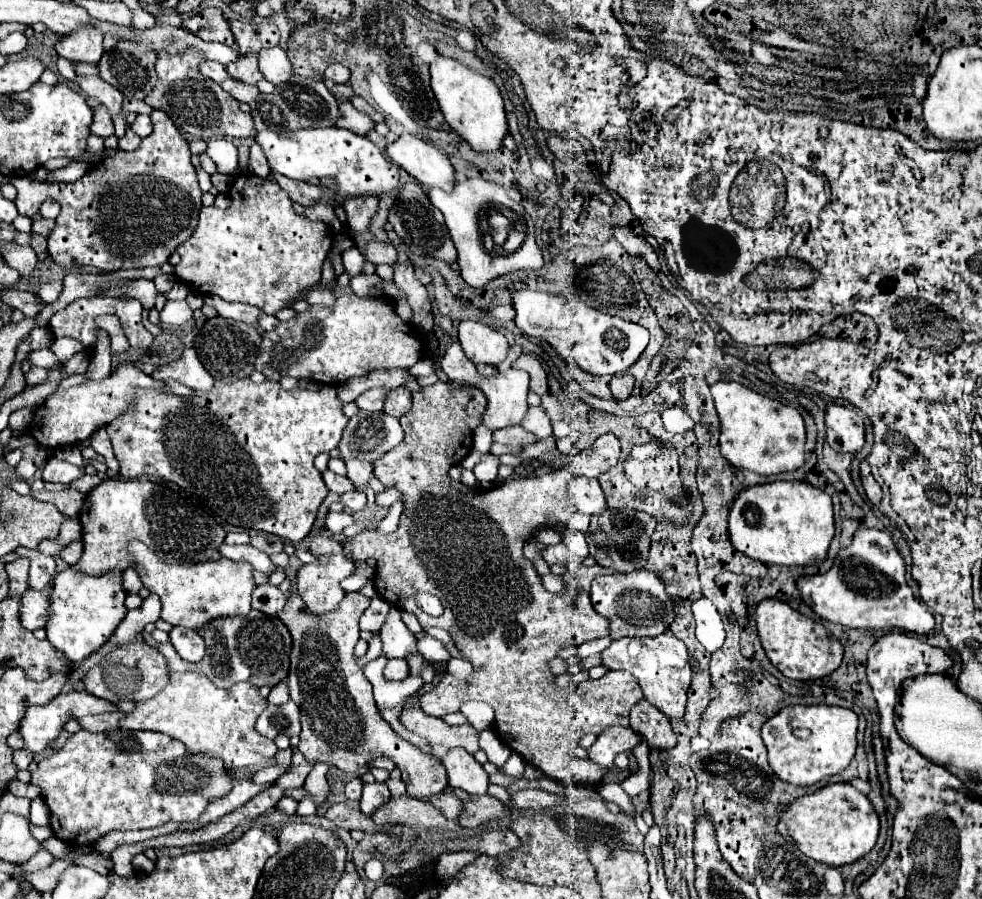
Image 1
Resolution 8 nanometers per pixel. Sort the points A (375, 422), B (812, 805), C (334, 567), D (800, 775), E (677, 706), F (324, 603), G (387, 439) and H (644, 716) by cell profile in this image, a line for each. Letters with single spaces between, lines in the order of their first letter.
A G
B
C F
D
E
H

